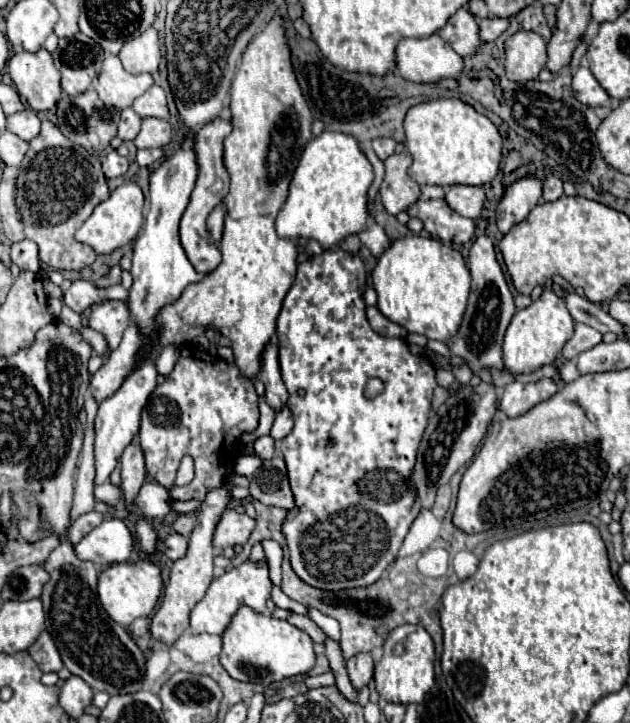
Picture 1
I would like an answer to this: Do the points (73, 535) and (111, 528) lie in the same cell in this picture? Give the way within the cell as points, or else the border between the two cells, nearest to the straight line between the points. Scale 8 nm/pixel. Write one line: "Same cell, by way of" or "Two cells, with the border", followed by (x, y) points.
Two cells, with the border (73, 546), (78, 545), (90, 531), (93, 531), (102, 521), (105, 521), (107, 516)

